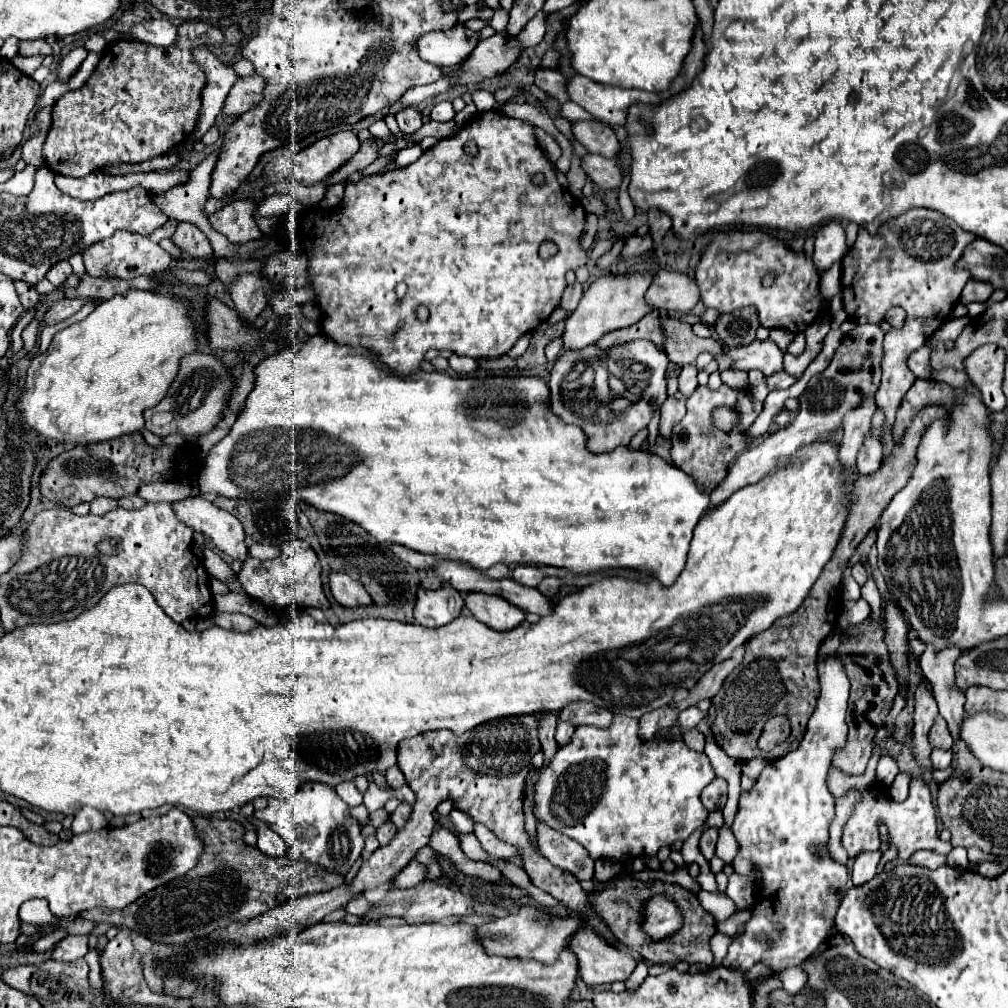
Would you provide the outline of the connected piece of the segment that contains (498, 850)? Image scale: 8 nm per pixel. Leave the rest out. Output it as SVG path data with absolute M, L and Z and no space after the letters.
M474 823L474 831L476 839L480 841L482 849L490 855L490 857L496 857L496 859L512 859L512 857L518 857L520 851L516 847L512 847L510 843L504 843L500 841L490 829L486 829L482 823Z

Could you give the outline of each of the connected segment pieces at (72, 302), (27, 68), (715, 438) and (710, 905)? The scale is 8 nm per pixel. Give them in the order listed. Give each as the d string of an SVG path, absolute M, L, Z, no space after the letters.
M62 299L58 303L54 303L50 307L50 311L46 313L46 323L58 323L70 315L74 315L74 311L78 311L82 305L86 303L86 299Z
M16 55L10 63L12 63L14 67L18 67L20 71L24 71L26 75L32 75L32 73L40 67L42 59L44 59L44 57L40 57L40 55L36 55L36 57L20 57L20 55Z
M700 385L688 397L686 417L678 425L674 425L674 429L672 429L672 445L670 445L672 463L678 469L682 469L684 473L688 473L704 489L714 489L726 477L730 463L752 443L752 439L748 437L748 429L752 427L752 423L756 421L756 417L764 409L764 403L760 403L754 397L752 397L752 413L746 413L744 421L738 427L734 427L732 433L722 433L716 427L712 427L712 411L722 405L738 407L742 397L752 397L752 395L750 393L746 395L744 389L734 389L728 385L722 385L718 391L712 391L706 385Z
M700 891L698 899L700 899L700 905L716 919L716 923L726 921L726 919L730 919L732 915L736 915L740 911L736 907L736 903L730 897L726 897L724 893L720 893L720 891L716 891L716 893Z

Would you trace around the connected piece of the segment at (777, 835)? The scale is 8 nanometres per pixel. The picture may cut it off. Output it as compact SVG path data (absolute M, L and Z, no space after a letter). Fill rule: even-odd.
M834 655L818 663L818 677L820 677L820 697L818 697L816 711L808 721L808 731L804 741L796 751L766 765L758 777L756 787L750 793L742 793L740 797L740 805L738 805L740 809L732 823L732 831L740 843L740 853L736 855L732 865L740 875L750 875L750 869L756 863L764 879L762 883L772 883L766 887L772 887L772 893L776 893L776 897L772 901L768 899L760 901L764 905L768 903L772 905L768 913L764 913L764 909L758 909L756 903L756 907L752 909L752 919L746 923L746 933L736 937L728 947L728 955L722 961L724 967L750 969L754 963L762 961L774 967L774 971L780 971L792 965L800 965L802 961L806 961L806 957L810 957L818 949L818 945L828 937L828 931L834 927L834 915L840 905L840 887L846 885L848 881L848 869L832 861L826 851L828 825L834 819L834 797L826 787L826 773L832 763L834 751L846 745L846 733L848 733L846 705L848 705L850 681L846 677L842 661ZM774 923L784 925L784 931L782 933L776 931Z

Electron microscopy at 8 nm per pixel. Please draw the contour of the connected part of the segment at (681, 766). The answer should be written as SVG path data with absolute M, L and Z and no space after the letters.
M620 713L614 715L608 729L598 729L594 725L578 727L570 743L558 747L548 765L534 769L532 811L536 819L578 841L594 861L624 861L642 855L656 855L660 847L688 839L688 835L708 819L708 809L700 801L702 789L716 777L708 757L688 749L674 729L672 741L656 737L648 743L642 743L636 731L638 721L622 717Z

